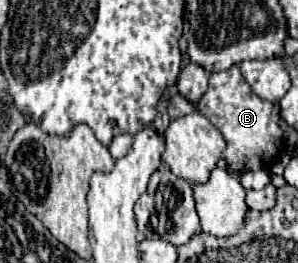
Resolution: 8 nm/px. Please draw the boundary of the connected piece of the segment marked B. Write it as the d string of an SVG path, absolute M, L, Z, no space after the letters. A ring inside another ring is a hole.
M238 65L210 75L208 91L196 103L196 109L224 135L226 149L222 157L236 173L270 169L282 153L282 131L278 127L278 115L272 111L272 103L260 99L244 81Z

